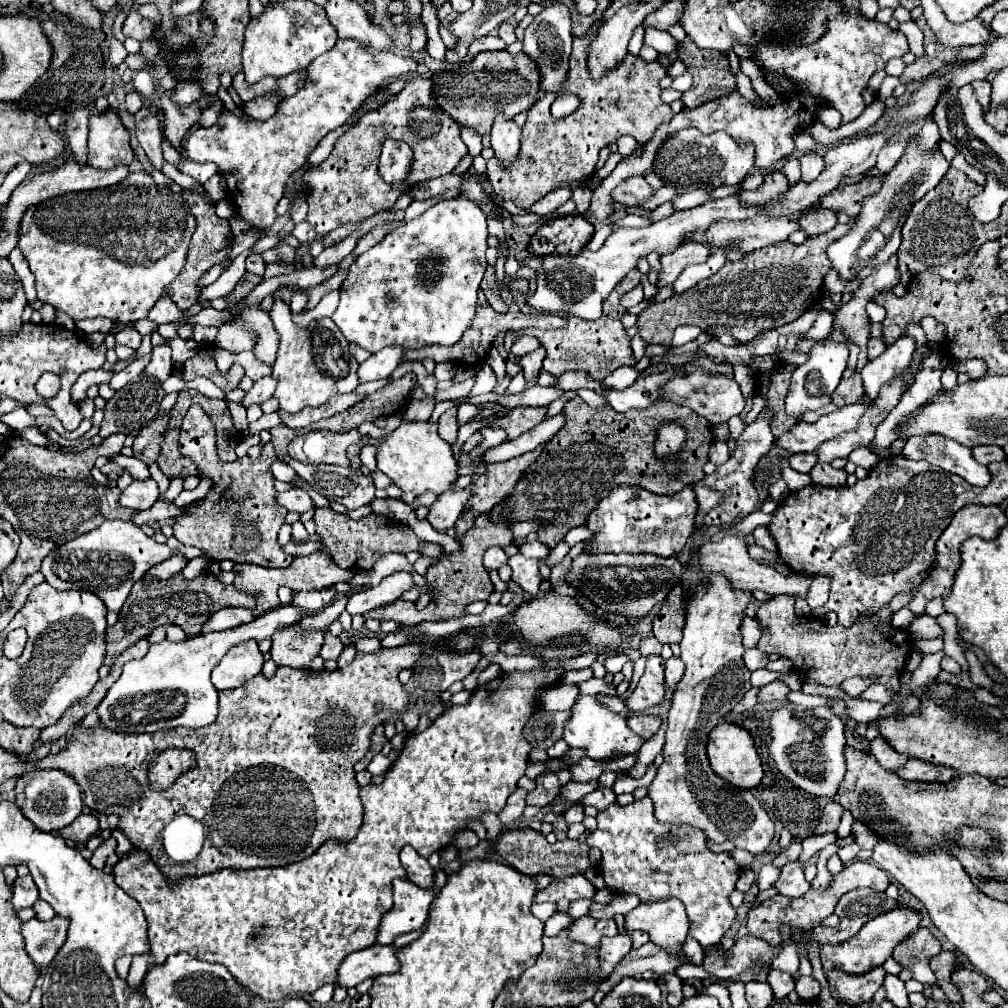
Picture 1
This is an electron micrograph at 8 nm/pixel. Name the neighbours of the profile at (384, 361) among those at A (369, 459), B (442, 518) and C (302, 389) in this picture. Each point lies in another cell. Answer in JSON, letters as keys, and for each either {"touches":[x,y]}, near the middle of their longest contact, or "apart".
{"A":"apart","B":"apart","C":{"touches":[356,374]}}

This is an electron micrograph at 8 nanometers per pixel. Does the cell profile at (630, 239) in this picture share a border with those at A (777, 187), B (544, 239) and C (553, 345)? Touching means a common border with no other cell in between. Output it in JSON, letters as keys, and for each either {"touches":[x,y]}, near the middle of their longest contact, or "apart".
{"A":{"touches":[748,205]},"B":{"touches":[560,254]},"C":{"touches":[602,302]}}

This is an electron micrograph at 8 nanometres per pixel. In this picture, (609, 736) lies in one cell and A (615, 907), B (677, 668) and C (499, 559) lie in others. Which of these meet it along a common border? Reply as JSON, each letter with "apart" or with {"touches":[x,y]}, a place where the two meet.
{"A":"apart","B":"apart","C":"apart"}

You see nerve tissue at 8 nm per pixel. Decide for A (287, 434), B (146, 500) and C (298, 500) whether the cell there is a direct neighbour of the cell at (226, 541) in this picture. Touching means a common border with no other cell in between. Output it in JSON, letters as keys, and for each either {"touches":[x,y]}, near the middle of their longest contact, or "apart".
{"A":{"touches":[274,450]},"B":"apart","C":{"touches":[281,505]}}

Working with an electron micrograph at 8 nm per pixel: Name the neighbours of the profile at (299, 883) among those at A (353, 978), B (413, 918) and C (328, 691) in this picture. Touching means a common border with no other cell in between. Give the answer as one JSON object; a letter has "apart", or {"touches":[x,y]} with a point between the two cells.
{"A":{"touches":[350,954]},"B":{"touches":[391,905]},"C":{"touches":[298,860]}}

